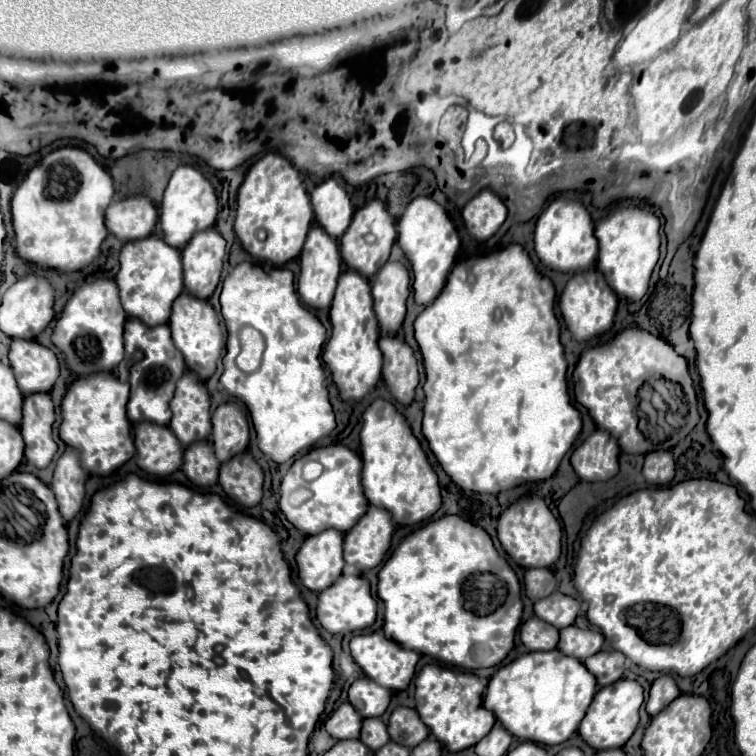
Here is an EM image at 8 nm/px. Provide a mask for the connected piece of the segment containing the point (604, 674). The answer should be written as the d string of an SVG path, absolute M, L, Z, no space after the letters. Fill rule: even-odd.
M601 650L597 652L597 656L589 656L589 660L585 660L583 664L597 678L597 686L603 688L617 682L623 676L623 660L625 656L621 652Z

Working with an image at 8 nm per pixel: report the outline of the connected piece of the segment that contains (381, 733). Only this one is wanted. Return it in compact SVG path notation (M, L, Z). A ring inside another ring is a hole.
M369 718L369 720L363 720L359 740L361 740L365 746L369 746L371 750L379 750L383 744L389 742L387 726L383 724L381 718Z

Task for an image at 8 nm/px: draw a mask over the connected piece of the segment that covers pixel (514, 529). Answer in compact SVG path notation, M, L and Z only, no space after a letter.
M541 496L519 498L497 518L497 536L503 550L521 568L547 568L559 558L561 526Z

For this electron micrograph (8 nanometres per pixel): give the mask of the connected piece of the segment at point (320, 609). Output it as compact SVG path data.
M341 574L341 580L337 580L333 588L321 592L317 600L317 618L321 626L331 634L345 634L345 632L355 632L365 626L371 626L375 622L375 614L377 614L377 602L373 600L369 582L363 576Z

